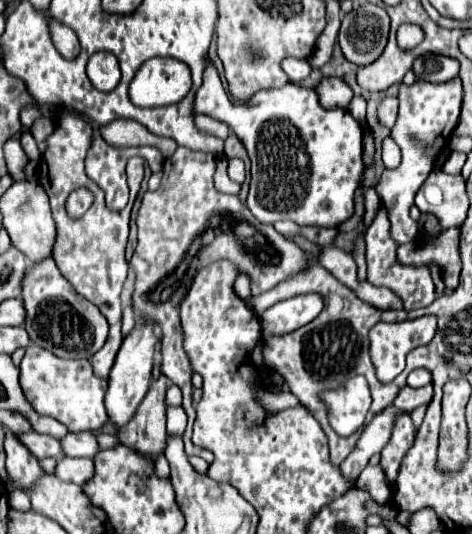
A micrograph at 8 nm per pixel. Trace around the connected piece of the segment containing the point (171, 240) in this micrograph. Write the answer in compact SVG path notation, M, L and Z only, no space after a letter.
M178 147L172 157L164 161L162 185L154 193L146 193L140 207L138 245L132 255L136 271L136 285L132 293L134 309L144 321L160 323L162 327L162 373L176 383L184 393L184 409L188 413L188 427L184 431L184 445L188 455L212 461L212 453L192 443L192 423L196 409L192 405L192 367L184 351L184 331L180 325L180 303L192 285L196 271L214 263L216 259L230 259L240 273L246 273L252 283L252 297L276 287L278 283L302 273L310 257L288 237L280 235L272 225L264 225L252 217L238 195L218 193L212 181L216 171L216 157L200 151Z

